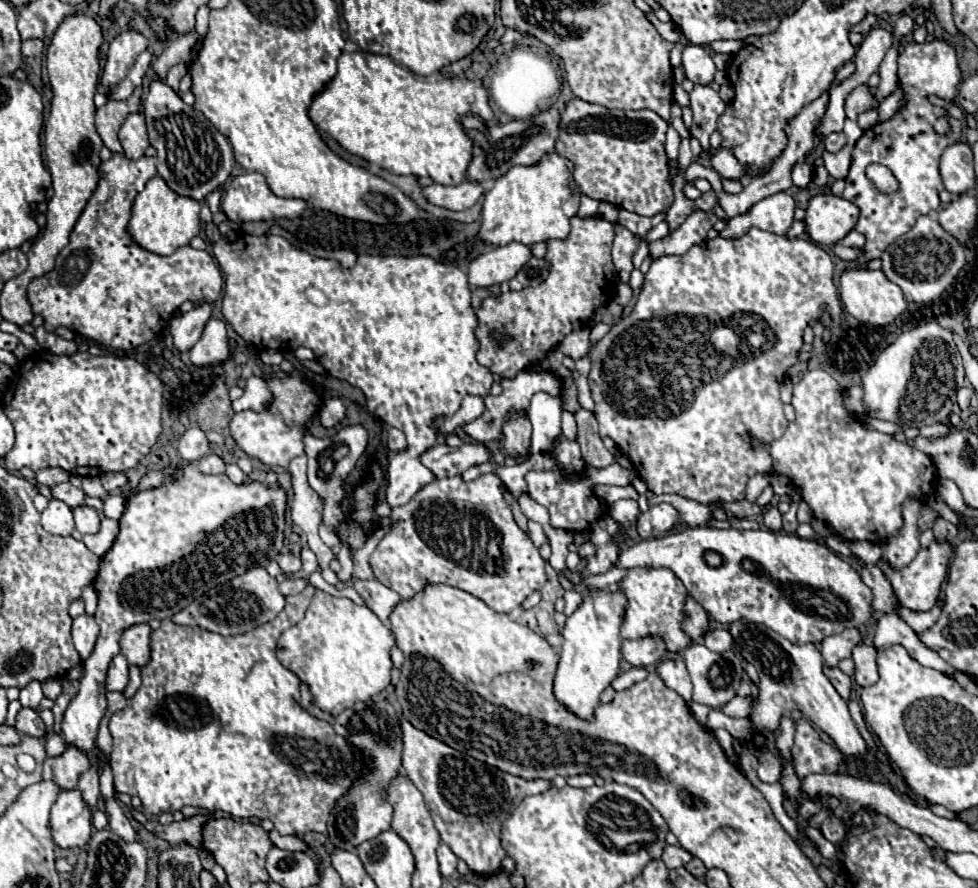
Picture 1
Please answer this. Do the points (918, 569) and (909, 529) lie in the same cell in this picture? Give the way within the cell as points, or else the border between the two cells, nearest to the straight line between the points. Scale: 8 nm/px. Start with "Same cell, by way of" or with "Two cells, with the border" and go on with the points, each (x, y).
Two cells, with the border (881, 558), (884, 558), (885, 562), (889, 563), (889, 566), (899, 569), (907, 567), (916, 558), (921, 548)

